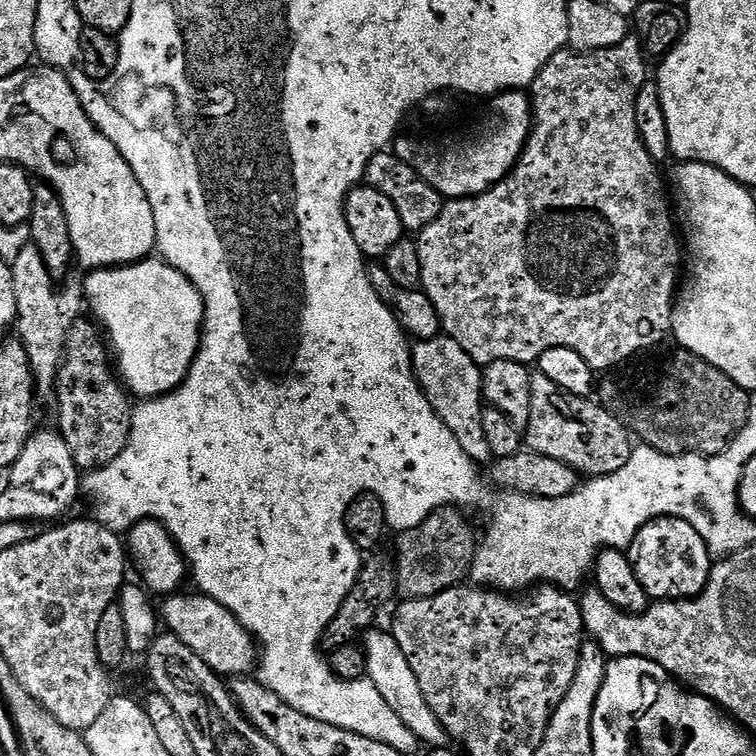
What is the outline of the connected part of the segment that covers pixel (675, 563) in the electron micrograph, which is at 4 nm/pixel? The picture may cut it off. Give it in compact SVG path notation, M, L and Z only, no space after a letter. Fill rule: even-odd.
M659 516L657 520L646 522L634 534L634 542L626 549L628 561L634 566L634 574L638 574L638 582L642 582L642 590L646 590L649 601L657 600L690 600L698 596L708 584L712 573L714 557L708 551L706 542L702 542L702 534L690 526L690 522L679 520L673 516Z

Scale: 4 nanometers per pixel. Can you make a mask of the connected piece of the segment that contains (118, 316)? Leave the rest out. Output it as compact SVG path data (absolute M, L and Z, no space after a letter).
M145 258L135 264L115 268L98 268L85 276L88 277L83 277L82 283L87 307L90 312L92 308L91 315L110 341L114 364L125 389L133 397L140 396L136 398L141 401L173 392L188 376L196 352L200 349L200 334L204 331L204 299L196 287L179 270L171 268L160 258Z

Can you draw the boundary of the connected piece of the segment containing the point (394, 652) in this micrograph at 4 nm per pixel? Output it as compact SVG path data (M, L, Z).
M369 630L362 637L362 647L368 667L367 679L372 680L374 686L378 686L378 694L382 694L382 698L386 698L386 706L390 706L390 710L394 710L394 714L398 714L398 718L402 718L404 725L420 739L421 745L427 746L429 749L449 747L448 732L434 714L434 710L430 710L430 706L422 694L422 686L418 686L418 678L414 678L414 670L410 670L410 662L406 662L406 654L402 654L402 646L398 646L391 631L376 631Z

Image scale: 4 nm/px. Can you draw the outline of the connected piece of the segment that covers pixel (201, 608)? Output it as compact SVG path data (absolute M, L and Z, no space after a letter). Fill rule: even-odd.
M181 590L163 597L164 605L161 603L158 608L158 616L171 635L176 636L206 666L210 666L216 671L216 675L221 678L231 678L233 676L247 676L257 667L258 645L252 635L242 626L240 619L226 606L222 606L214 598L201 594L199 591Z

